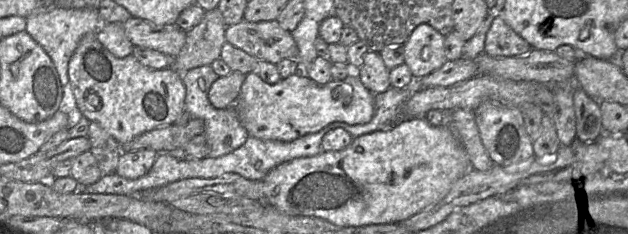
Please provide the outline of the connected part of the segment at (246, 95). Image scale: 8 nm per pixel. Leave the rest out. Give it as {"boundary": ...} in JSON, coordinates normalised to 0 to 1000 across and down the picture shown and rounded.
{"boundary":[[[398,308],[390,321],[369,453],[396,581],[439,603],[465,603],[503,568],[530,521],[583,530],[597,487],[596,402],[578,363],[572,321],[506,359],[484,308],[425,359],[408,312]]]}

